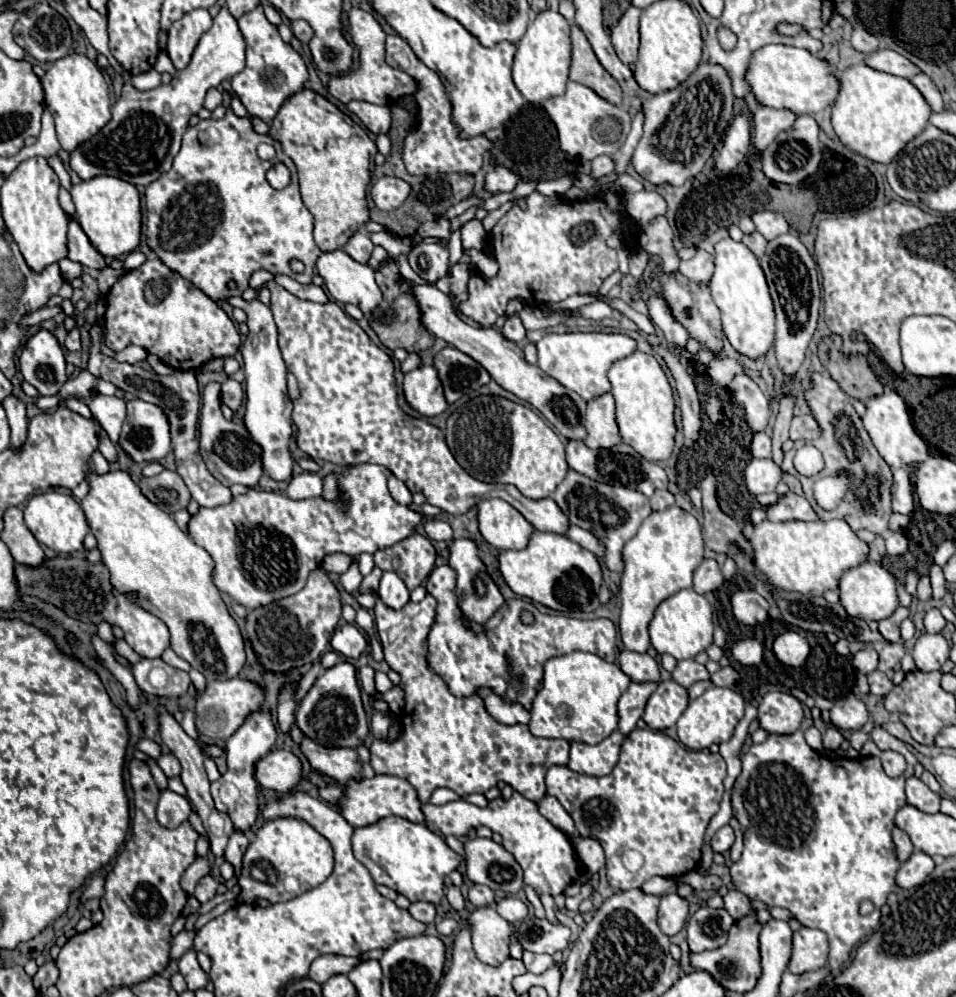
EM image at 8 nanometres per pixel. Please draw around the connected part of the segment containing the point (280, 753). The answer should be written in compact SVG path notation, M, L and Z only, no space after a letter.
M272 750L254 762L254 778L266 790L290 792L300 780L300 760L286 750Z

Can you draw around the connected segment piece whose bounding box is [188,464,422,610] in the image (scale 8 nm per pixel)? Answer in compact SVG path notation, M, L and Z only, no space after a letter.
M360 464L344 470L338 478L344 494L350 498L350 506L346 512L340 508L340 504L332 504L322 498L288 500L284 494L250 488L246 494L234 496L232 502L224 506L200 508L188 522L188 534L198 546L202 546L212 556L214 560L212 576L216 588L232 596L238 604L252 610L300 592L306 584L308 574L320 566L326 554L332 552L342 552L350 556L358 556L362 552L374 554L380 548L394 546L404 538L408 538L414 532L416 524L420 524L422 516L418 512L412 512L408 506L398 504L392 498L386 486L388 476L390 470L376 464Z

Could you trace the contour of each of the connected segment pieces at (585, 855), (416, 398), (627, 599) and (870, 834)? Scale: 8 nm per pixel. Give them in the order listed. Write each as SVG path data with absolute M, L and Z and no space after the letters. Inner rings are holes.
M574 834L574 842L576 842L576 854L578 854L580 862L584 864L584 868L588 872L600 872L604 868L604 852L602 852L602 846L598 844L598 840L582 838L582 836Z
M420 366L404 376L406 402L426 418L440 416L446 410L446 398L438 380L438 372L432 366Z
M654 494L652 496L648 496L650 498L652 514L642 522L642 526L638 528L638 532L636 532L636 536L624 546L624 550L622 550L622 562L624 562L624 570L622 570L622 580L620 580L620 600L622 600L622 606L620 606L620 638L622 638L622 642L624 642L624 648L626 650L632 650L632 652L646 652L648 650L648 646L650 646L650 636L648 636L648 622L652 620L652 616L654 616L654 610L656 610L656 606L662 602L662 600L666 600L668 596L672 596L672 594L676 594L678 590L684 590L684 588L692 588L692 572L694 572L694 568L702 562L702 558L704 558L704 542L702 542L702 534L700 534L700 524L698 524L698 520L692 516L692 514L688 514L688 512L684 512L682 508L679 508L676 505L675 497L674 504L668 508L668 510L656 510L656 500L654 500Z
M806 716L794 734L770 734L762 744L752 744L750 750L740 756L742 772L732 786L732 810L744 834L744 852L742 858L730 866L730 872L736 888L748 898L760 900L768 908L786 908L802 926L826 932L830 940L828 962L832 970L838 972L850 960L854 946L864 942L870 932L878 930L880 908L886 904L888 892L898 892L894 876L900 862L892 844L892 828L896 812L906 804L904 782L914 774L918 760L904 742L896 740L882 728L874 728L880 730L874 738L878 748L896 750L908 762L908 768L900 778L888 778L878 756L850 760L816 754L804 740L808 726L812 726L812 720ZM862 900L874 902L876 908L872 914L860 916L858 906Z

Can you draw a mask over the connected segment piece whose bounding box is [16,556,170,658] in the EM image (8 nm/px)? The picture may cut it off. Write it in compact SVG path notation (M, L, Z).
M58 556L58 558L46 560L38 568L16 564L16 580L22 594L38 596L46 602L52 602L54 606L62 608L68 616L76 620L94 622L94 624L98 624L100 620L106 620L110 624L118 624L124 630L124 640L142 658L160 658L162 652L170 648L170 632L164 626L164 622L152 616L150 612L144 612L136 604L134 594L114 592L108 580L108 570L102 564L90 566L80 556Z

